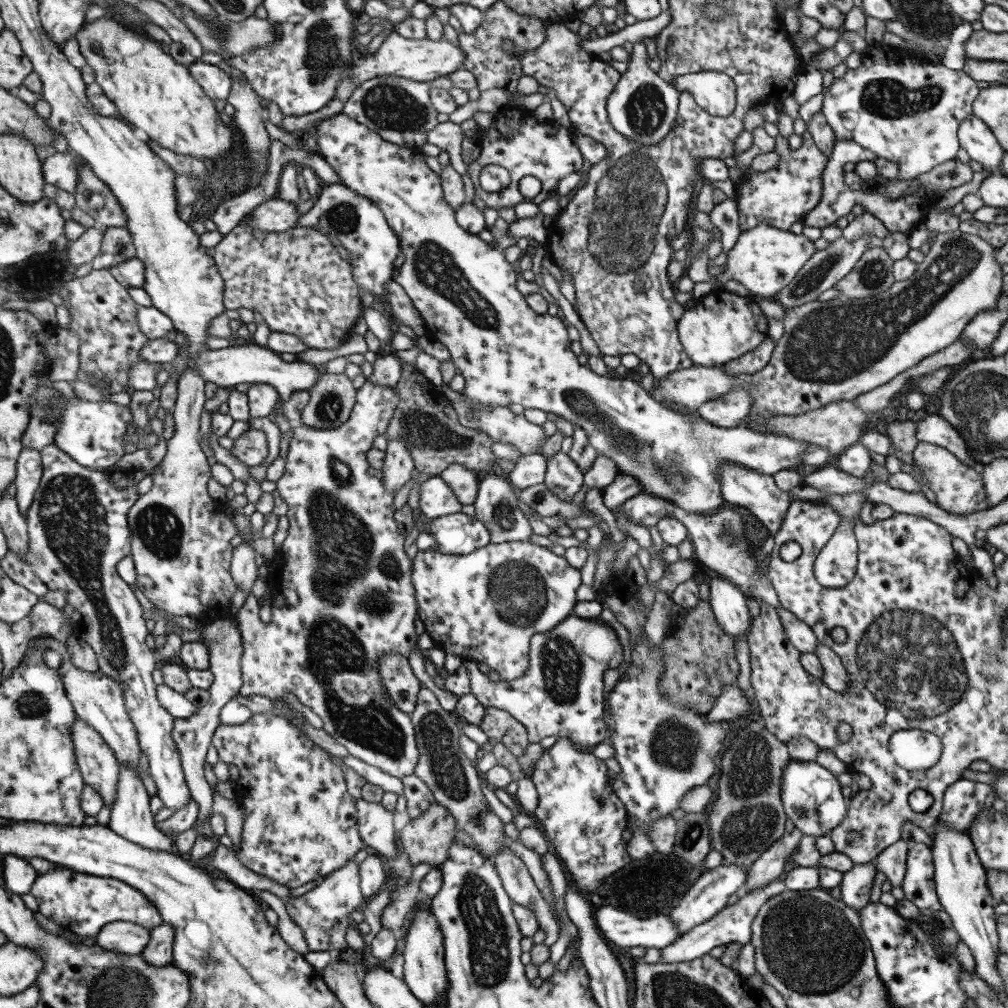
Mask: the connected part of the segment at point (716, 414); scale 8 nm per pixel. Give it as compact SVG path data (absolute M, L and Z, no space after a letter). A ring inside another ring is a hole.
M737 387L716 399L704 402L695 411L709 424L733 428L741 424L751 405L752 396L743 387Z

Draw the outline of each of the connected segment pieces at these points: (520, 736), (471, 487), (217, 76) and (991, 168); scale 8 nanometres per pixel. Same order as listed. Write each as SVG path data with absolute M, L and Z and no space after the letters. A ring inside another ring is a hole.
M484 707L478 727L489 739L503 745L515 757L519 757L529 744L525 727L504 710Z
M451 464L437 475L453 492L455 499L461 505L473 505L478 486L478 473L465 469L457 464Z
M195 60L189 66L197 82L214 100L225 100L231 92L231 78L227 68L221 64L213 65Z
M967 116L957 128L958 146L971 160L979 162L988 174L1000 174L1002 148L989 128L975 116Z

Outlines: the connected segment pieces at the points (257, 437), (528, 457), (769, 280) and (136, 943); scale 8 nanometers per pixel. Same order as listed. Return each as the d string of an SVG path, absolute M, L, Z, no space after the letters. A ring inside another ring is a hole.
M249 428L234 440L231 453L247 467L261 466L269 456L269 442L263 430Z
M522 454L517 458L513 470L509 472L506 479L515 490L542 484L546 462L540 454Z
M759 221L753 228L741 231L737 240L726 254L725 271L721 273L721 283L734 280L751 294L772 299L780 292L796 272L815 253L812 241L803 235L772 227L767 221Z
M117 921L105 925L95 942L105 950L137 955L146 950L152 936L152 932L144 926Z

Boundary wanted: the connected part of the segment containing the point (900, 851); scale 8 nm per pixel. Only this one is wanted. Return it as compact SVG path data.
M896 840L893 844L883 847L873 860L875 870L882 872L892 887L902 883L909 845L906 840Z

